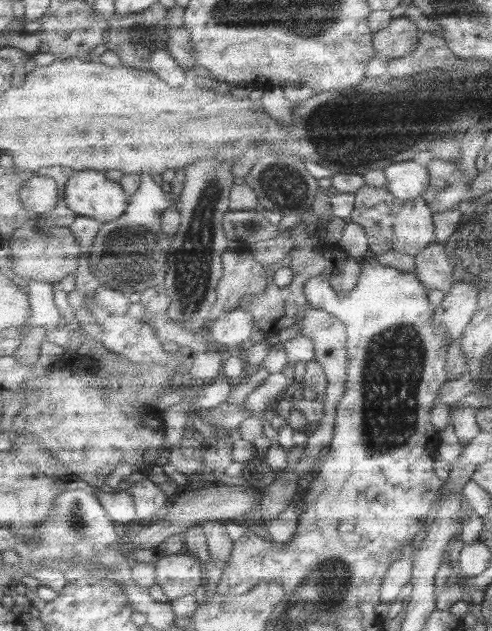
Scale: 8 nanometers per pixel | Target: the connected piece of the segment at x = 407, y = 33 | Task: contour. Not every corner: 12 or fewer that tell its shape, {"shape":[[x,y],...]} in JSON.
{"shape":[[412,19],[374,35],[376,53],[402,59],[420,45]]}

